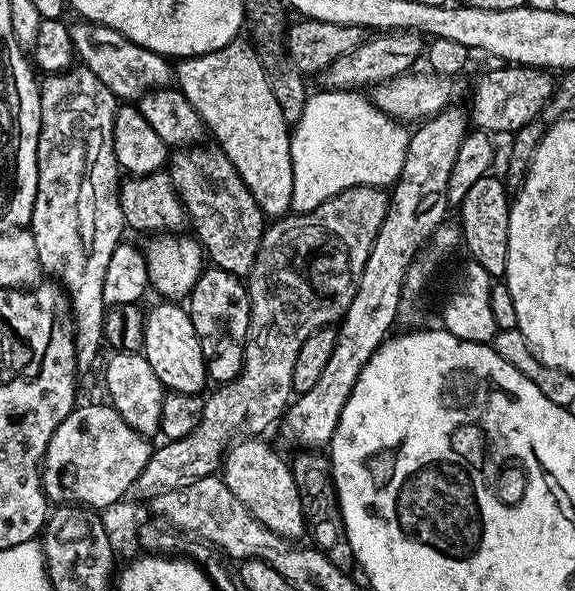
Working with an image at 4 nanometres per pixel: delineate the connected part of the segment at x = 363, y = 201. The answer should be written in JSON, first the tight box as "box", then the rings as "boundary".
{"box":[132,187,390,501],"boundary":[[[349,187],[348,190],[342,191],[338,195],[334,195],[328,201],[324,201],[316,209],[311,211],[303,210],[301,213],[287,213],[281,217],[275,218],[273,222],[267,226],[262,232],[262,240],[258,246],[258,252],[254,264],[251,267],[248,276],[248,282],[252,285],[252,294],[250,294],[250,328],[248,329],[248,337],[246,338],[246,359],[242,362],[242,371],[238,374],[237,379],[233,383],[227,383],[219,386],[218,391],[214,391],[204,399],[204,413],[200,425],[196,425],[196,429],[188,437],[180,437],[179,439],[171,439],[163,442],[163,447],[155,446],[151,450],[148,457],[148,465],[144,465],[137,472],[138,476],[133,476],[132,491],[136,496],[139,495],[147,501],[153,500],[159,495],[163,495],[166,491],[175,491],[178,487],[186,487],[192,481],[203,479],[209,475],[215,474],[221,468],[224,462],[224,456],[228,448],[235,441],[241,440],[243,437],[258,437],[266,431],[270,426],[277,424],[282,416],[286,413],[286,408],[292,399],[292,365],[296,365],[296,353],[300,353],[300,345],[304,345],[304,341],[308,341],[308,337],[312,337],[312,333],[316,333],[322,327],[328,327],[333,324],[334,311],[328,307],[320,309],[320,305],[314,301],[312,309],[318,313],[314,319],[316,321],[308,321],[308,301],[306,299],[318,299],[304,281],[300,281],[298,275],[288,275],[290,263],[300,263],[300,255],[312,251],[318,245],[318,237],[322,231],[328,231],[330,235],[340,237],[342,241],[346,241],[346,245],[350,247],[350,255],[352,255],[352,265],[354,269],[359,271],[361,275],[364,273],[364,265],[368,261],[368,253],[372,253],[372,245],[378,236],[380,225],[386,216],[386,210],[390,207],[390,200],[385,190],[377,187]]]}

